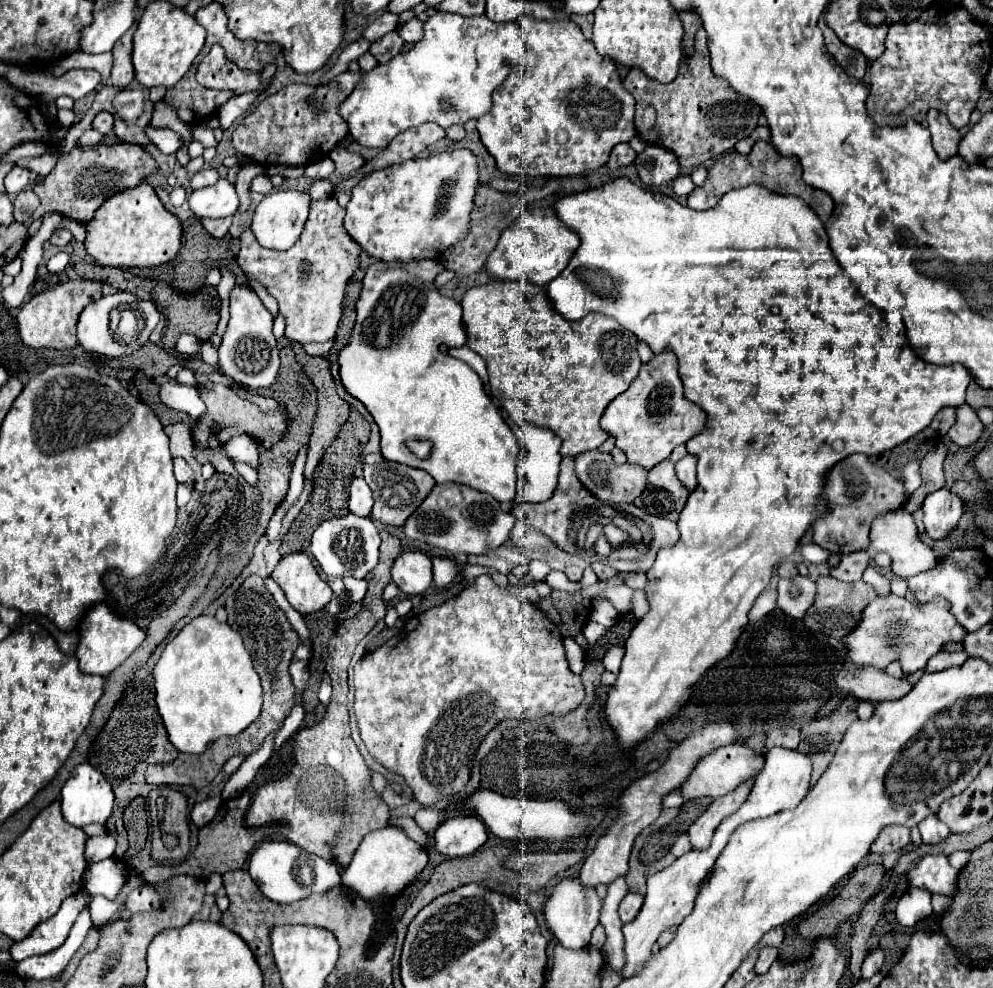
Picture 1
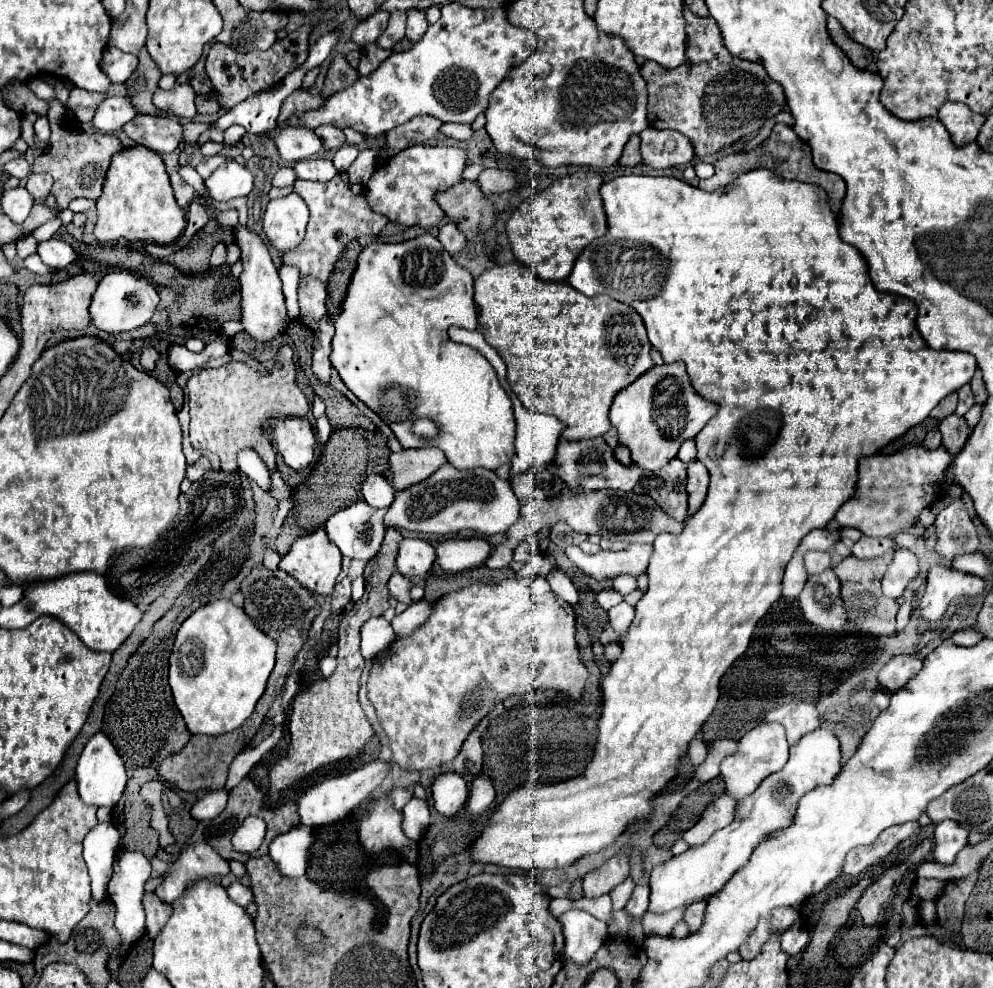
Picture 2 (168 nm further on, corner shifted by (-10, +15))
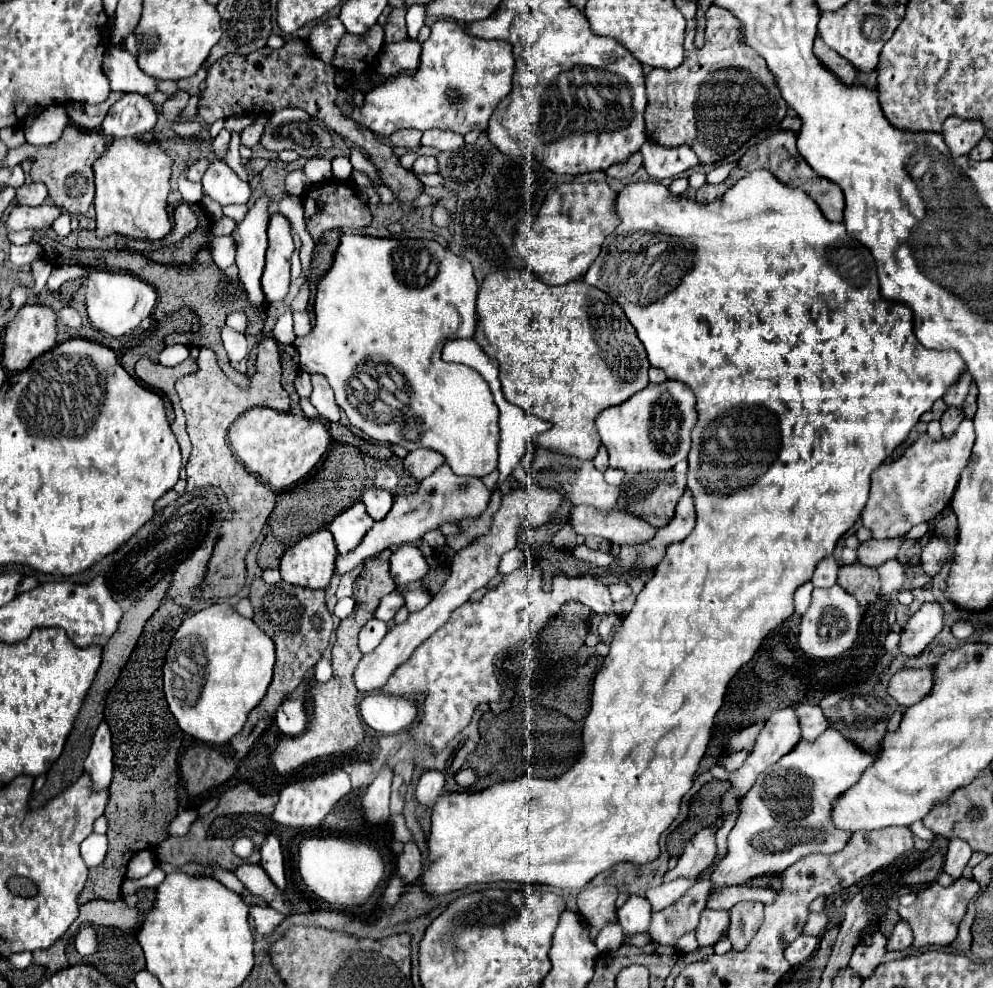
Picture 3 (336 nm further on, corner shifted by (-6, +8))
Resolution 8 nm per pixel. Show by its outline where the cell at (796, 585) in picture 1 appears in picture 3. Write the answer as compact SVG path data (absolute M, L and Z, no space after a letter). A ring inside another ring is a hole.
M833 585L829 589L815 589L813 601L801 617L801 627L799 627L801 649L809 657L819 657L819 659L839 657L843 651L847 651L855 643L861 615L863 613L857 605L857 599L853 595L849 595L843 587Z

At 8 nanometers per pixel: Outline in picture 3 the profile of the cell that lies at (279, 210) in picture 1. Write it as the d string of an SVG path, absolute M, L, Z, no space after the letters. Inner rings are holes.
M273 213L269 219L267 235L269 235L269 249L261 285L265 299L273 303L281 301L289 289L289 267L291 267L291 255L295 251L291 221L281 213Z

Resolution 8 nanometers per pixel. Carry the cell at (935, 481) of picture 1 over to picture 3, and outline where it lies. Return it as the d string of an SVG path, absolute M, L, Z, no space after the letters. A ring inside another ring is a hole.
M949 407L943 417L941 417L941 431L943 431L943 437L949 437L955 433L955 429L959 427L959 423L963 421L963 409L955 409L955 407Z

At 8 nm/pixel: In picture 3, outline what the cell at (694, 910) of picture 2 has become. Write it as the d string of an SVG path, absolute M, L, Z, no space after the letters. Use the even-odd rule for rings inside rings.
M703 909L695 937L699 941L701 947L713 945L719 941L721 933L729 927L729 913L727 911L711 911L711 909Z

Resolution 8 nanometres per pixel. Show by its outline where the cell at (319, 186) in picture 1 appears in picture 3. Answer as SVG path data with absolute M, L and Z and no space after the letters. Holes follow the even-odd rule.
M313 157L313 159L309 159L305 163L303 173L305 173L305 177L313 185L323 183L323 181L329 181L331 179L331 161L329 159L323 159L323 157Z

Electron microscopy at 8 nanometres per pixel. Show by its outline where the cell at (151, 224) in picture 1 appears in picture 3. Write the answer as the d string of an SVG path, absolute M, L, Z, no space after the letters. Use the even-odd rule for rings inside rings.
M113 139L107 153L97 159L95 169L95 221L97 237L123 235L127 239L159 241L171 229L171 217L167 213L171 159L157 147L147 147L137 139Z

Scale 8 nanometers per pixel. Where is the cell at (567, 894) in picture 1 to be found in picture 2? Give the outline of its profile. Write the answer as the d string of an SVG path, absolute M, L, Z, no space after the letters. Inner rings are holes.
M569 910L559 916L565 936L565 960L577 966L589 964L595 952L609 938L607 924L581 910Z

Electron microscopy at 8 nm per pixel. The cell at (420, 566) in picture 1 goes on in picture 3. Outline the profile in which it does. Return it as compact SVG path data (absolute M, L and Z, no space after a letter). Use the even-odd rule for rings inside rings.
M401 545L391 555L391 577L397 585L419 581L427 573L427 561L415 545Z

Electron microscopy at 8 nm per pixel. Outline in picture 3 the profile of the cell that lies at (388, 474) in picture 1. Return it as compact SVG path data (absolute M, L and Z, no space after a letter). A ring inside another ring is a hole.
M415 449L405 457L403 467L411 477L421 481L421 479L429 477L435 469L439 469L443 463L445 463L445 459L441 453L431 451L431 449Z

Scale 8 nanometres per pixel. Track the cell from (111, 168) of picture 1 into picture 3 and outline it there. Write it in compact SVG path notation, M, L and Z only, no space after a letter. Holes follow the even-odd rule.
M73 125L65 127L57 143L33 147L31 179L43 181L49 189L49 197L55 205L71 215L85 215L93 205L95 183L93 183L93 163L107 151L107 141L99 133L81 133Z

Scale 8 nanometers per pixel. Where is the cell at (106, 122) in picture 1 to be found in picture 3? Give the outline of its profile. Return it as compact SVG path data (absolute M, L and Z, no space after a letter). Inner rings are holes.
M127 93L109 109L101 131L107 137L133 137L153 129L157 115L157 107L143 95Z

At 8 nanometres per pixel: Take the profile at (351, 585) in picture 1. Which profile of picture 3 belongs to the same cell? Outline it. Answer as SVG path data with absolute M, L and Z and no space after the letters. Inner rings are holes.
M343 597L335 605L335 615L337 617L347 617L353 611L353 607L355 607L355 601L351 597Z

